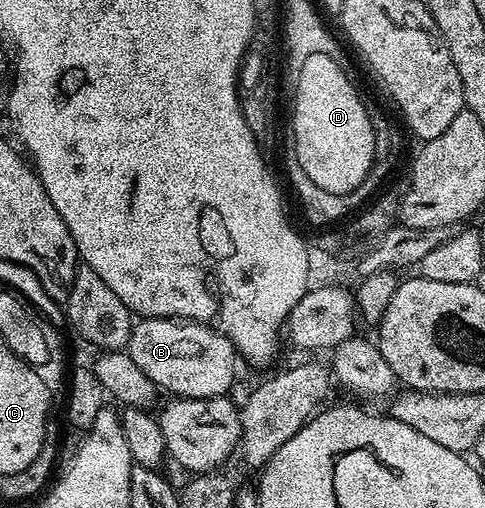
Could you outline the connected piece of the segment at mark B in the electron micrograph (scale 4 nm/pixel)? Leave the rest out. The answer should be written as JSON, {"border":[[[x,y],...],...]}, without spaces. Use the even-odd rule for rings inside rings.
{"border":[[[144,318],[133,323],[128,343],[130,359],[163,391],[183,398],[221,398],[234,386],[240,355],[227,334],[203,321]]]}

